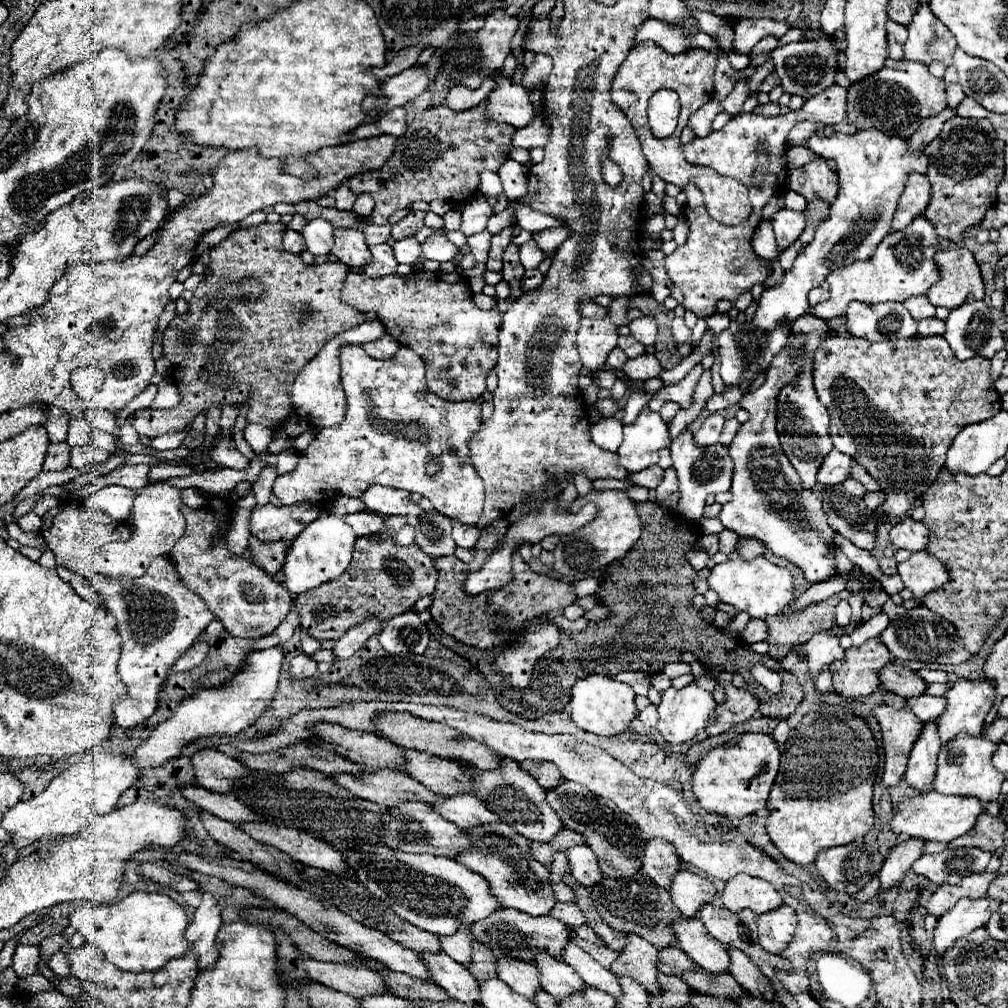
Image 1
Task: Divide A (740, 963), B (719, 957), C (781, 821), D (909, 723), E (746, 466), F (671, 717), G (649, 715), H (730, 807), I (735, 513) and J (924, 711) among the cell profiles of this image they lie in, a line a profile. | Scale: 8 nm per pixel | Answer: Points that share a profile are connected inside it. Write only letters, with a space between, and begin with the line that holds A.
A
B
C
D
E I
F
G
H
J

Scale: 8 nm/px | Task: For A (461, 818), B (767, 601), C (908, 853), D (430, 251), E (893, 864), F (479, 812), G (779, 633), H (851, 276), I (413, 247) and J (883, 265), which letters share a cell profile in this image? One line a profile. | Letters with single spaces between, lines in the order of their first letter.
A F
B
C E
D
G
H J
I

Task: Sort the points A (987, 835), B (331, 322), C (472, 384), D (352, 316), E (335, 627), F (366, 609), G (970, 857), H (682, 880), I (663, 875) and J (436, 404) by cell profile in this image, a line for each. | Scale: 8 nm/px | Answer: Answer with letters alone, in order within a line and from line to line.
A
B D
C
E F
G
H
I
J

